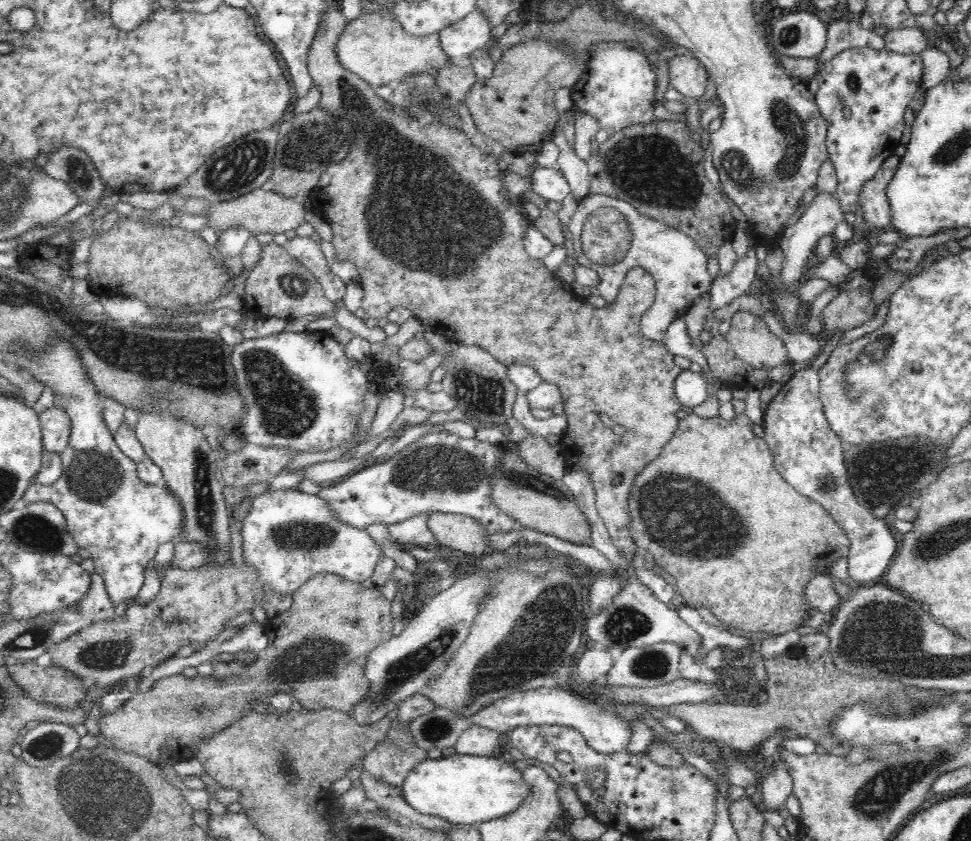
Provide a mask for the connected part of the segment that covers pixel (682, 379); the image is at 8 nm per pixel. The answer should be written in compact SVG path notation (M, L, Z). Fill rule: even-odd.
M681 370L681 374L674 378L674 393L676 399L683 405L683 407L700 406L709 396L707 382L702 376L701 372L696 370Z

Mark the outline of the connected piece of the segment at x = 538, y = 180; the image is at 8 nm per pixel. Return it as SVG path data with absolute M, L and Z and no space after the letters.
M535 164L528 179L531 182L532 191L546 202L553 200L561 203L570 194L569 182L557 165L546 168Z

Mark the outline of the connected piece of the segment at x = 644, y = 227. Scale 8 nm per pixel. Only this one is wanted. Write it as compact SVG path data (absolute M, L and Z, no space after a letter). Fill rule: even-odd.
M590 193L583 199L577 200L577 210L571 217L568 235L573 252L572 260L589 266L596 271L598 285L595 290L607 303L616 300L631 268L640 266L651 273L655 280L655 301L642 314L639 328L642 335L652 341L665 341L670 324L679 317L683 317L698 297L708 293L715 279L708 274L706 269L706 264L708 264L706 253L693 238L656 219L638 213L632 204L614 198L612 195L606 195L606 200L604 200L604 196L600 196L598 193ZM598 204L614 206L616 210L624 215L624 219L626 219L626 223L630 225L630 231L632 231L632 240L630 240L628 252L624 254L624 258L620 258L620 260L616 260L611 264L599 264L599 262L589 260L584 254L583 246L581 245L584 222L590 214L598 210Z

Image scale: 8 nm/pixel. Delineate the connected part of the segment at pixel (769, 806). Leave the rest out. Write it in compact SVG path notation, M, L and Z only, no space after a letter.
M781 763L762 777L762 806L768 811L779 813L786 800L792 795L792 777Z

